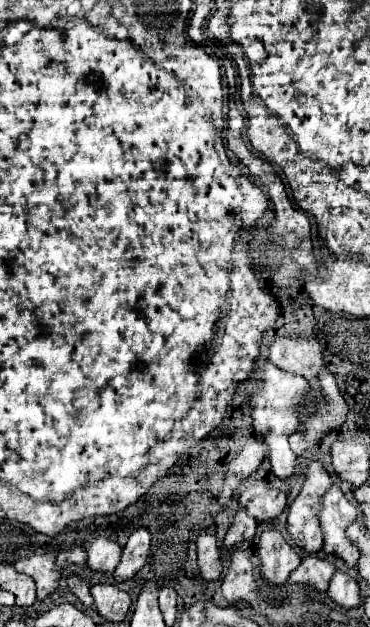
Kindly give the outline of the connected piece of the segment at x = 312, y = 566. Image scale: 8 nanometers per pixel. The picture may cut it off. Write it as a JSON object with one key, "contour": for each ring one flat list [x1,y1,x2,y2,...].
{"contour":[[306,556,296,572,290,574,290,584,304,584,318,592,328,590,328,582,334,574,334,564,330,560,320,560,316,556]]}

